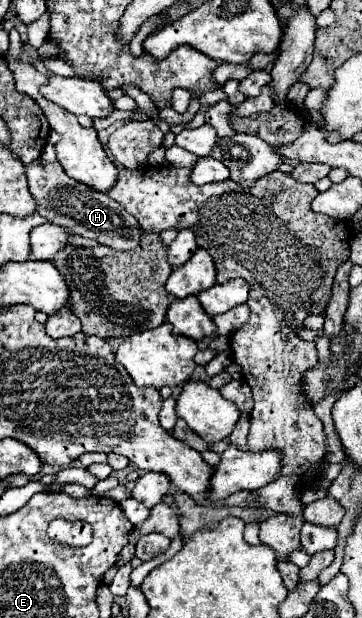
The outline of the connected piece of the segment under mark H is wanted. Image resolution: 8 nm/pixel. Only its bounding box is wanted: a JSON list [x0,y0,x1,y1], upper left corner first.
[26,160,142,252]

